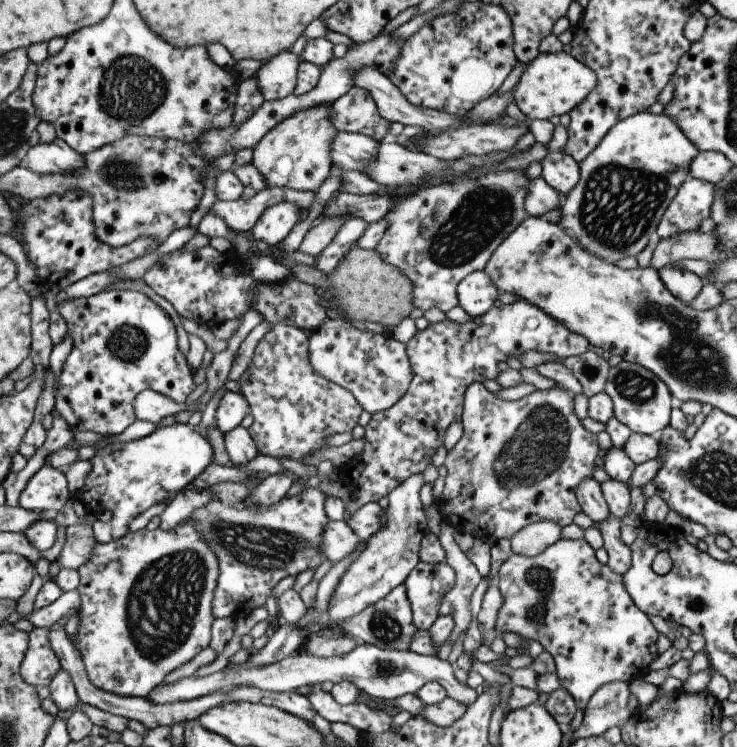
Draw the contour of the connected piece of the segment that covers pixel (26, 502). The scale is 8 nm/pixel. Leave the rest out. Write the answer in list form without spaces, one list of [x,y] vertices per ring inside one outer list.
[[[49,464],[41,465],[21,490],[19,506],[28,511],[61,509],[71,497],[66,483],[68,476]]]

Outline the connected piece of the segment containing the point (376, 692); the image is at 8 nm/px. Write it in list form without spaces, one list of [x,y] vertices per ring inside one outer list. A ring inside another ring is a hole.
[[[365,643],[357,645],[343,656],[316,657],[310,654],[297,654],[295,652],[294,654],[286,656],[279,662],[262,666],[262,668],[255,667],[250,669],[239,669],[236,671],[232,668],[225,668],[202,678],[195,678],[194,676],[184,677],[168,686],[157,685],[146,697],[154,703],[163,704],[191,700],[215,691],[229,692],[232,688],[247,685],[256,686],[257,688],[273,692],[295,691],[298,688],[312,685],[313,683],[321,683],[324,680],[330,680],[333,683],[349,681],[361,690],[361,692],[365,692],[365,694],[369,694],[369,696],[376,696],[377,698],[381,698],[381,700],[394,700],[403,695],[415,695],[415,692],[417,692],[417,690],[419,690],[426,682],[437,681],[445,689],[448,697],[451,697],[453,700],[456,700],[465,706],[469,706],[469,704],[476,699],[475,691],[455,678],[453,666],[447,661],[441,661],[435,655],[420,655],[411,652],[409,649],[406,651],[398,651],[389,648],[380,649],[379,647]]]

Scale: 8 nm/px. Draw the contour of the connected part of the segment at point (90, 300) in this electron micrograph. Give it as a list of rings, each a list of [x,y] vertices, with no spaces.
[[[124,289],[124,290],[107,290],[98,292],[95,295],[89,297],[78,297],[72,299],[65,299],[58,302],[57,312],[61,315],[61,318],[65,321],[67,327],[67,333],[70,336],[72,347],[68,352],[67,358],[64,360],[61,372],[58,376],[58,390],[54,398],[55,410],[62,416],[65,424],[70,427],[71,432],[85,432],[85,430],[91,430],[91,432],[96,432],[102,436],[115,436],[119,432],[123,432],[129,424],[131,424],[136,418],[133,410],[134,398],[142,390],[149,389],[155,391],[156,393],[166,396],[171,399],[174,403],[179,406],[183,404],[185,398],[193,392],[195,381],[193,376],[197,372],[193,371],[187,362],[185,361],[185,356],[179,352],[177,349],[177,342],[175,337],[175,326],[169,318],[169,315],[165,313],[157,304],[153,303],[147,296],[143,295],[141,292],[135,290]]]

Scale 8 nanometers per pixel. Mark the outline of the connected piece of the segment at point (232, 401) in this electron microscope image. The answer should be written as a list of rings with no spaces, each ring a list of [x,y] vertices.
[[[225,391],[214,412],[214,427],[225,434],[235,428],[249,412],[247,399],[241,393]]]

